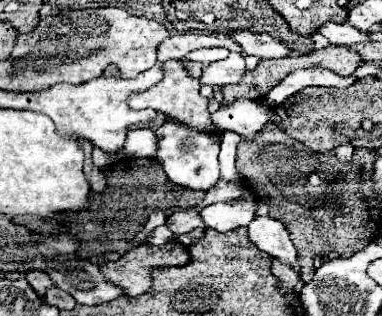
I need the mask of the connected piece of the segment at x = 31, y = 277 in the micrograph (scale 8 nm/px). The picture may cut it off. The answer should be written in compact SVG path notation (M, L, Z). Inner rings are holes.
M26 271L26 279L30 281L30 285L34 287L34 291L36 291L40 297L44 297L46 289L52 285L50 275L48 275L48 273L42 273L42 271Z

